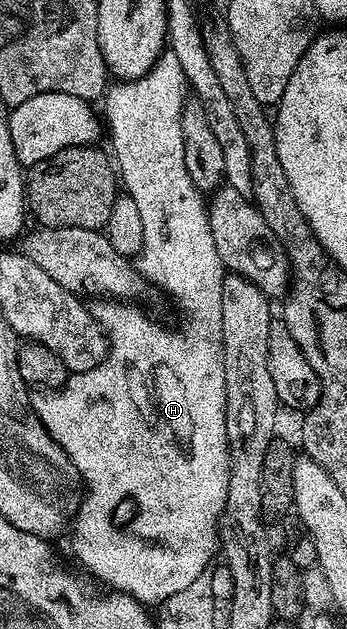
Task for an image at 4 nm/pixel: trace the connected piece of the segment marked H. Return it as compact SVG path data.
M100 302L100 305L95 305L94 315L97 320L100 321L100 325L104 328L104 332L108 335L108 356L104 361L101 362L98 367L89 372L73 372L69 375L68 380L65 382L64 386L59 390L48 390L43 394L44 396L35 397L34 411L37 416L39 416L40 421L44 423L44 428L51 436L52 441L58 446L62 446L62 450L68 456L69 462L76 467L77 472L80 474L80 479L82 481L83 487L88 487L88 493L84 496L84 501L80 504L80 509L75 509L74 519L70 524L70 532L72 528L72 548L76 551L76 556L101 580L102 583L108 584L109 589L125 592L127 596L134 597L138 603L145 606L159 606L163 604L166 598L174 598L174 594L178 594L178 590L186 590L186 586L190 586L190 582L194 582L194 578L198 578L198 574L203 572L208 572L210 565L213 563L212 555L217 555L218 552L218 531L219 526L219 514L221 509L226 502L227 487L230 485L230 454L228 453L228 442L227 442L227 432L226 432L226 374L224 373L224 358L221 349L218 347L217 341L215 339L207 340L204 336L187 336L184 332L171 332L168 328L163 328L156 320L151 320L142 309L136 308L135 303L132 302Z

